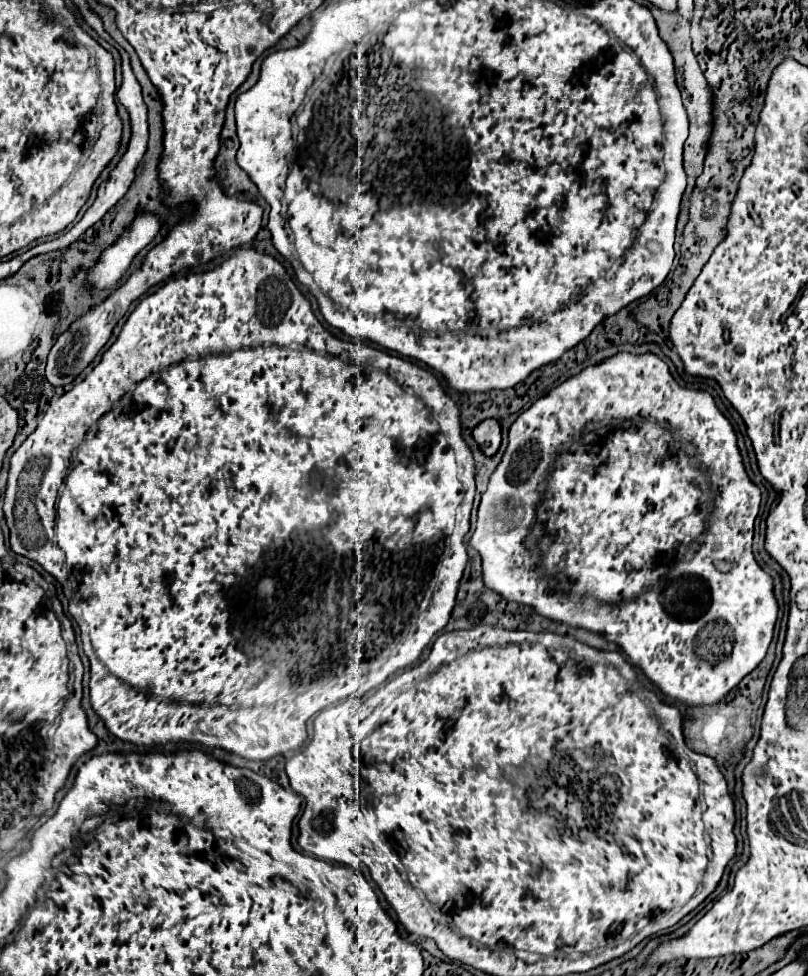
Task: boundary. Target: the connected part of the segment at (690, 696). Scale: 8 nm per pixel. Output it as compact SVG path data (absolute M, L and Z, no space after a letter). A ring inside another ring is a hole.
M618 353L618 355L614 355L614 357L610 357L608 361L604 361L602 365L596 365L596 367L588 367L588 369L584 369L580 375L576 375L576 377L570 377L568 381L564 381L562 385L558 385L556 389L552 389L546 397L542 397L542 399L538 399L528 411L524 411L516 421L514 421L514 425L510 427L510 435L508 435L508 447L506 447L506 451L504 451L504 457L502 457L502 461L500 461L500 465L496 467L496 471L492 473L492 477L490 477L490 483L488 483L488 489L486 489L486 493L482 495L482 503L480 503L480 507L478 507L478 529L474 531L474 535L472 535L472 547L482 555L482 569L484 569L484 585L488 587L488 589L492 589L492 591L496 591L496 593L500 593L504 599L508 599L508 601L518 601L518 603L526 603L526 605L532 605L540 615L544 615L544 617L548 617L548 619L554 619L554 621L562 621L562 623L566 623L566 625L570 625L570 627L584 627L584 629L590 629L590 631L594 631L594 633L598 633L598 635L602 635L606 641L612 641L612 643L618 643L620 647L622 647L622 651L630 657L630 661L632 663L636 663L636 665L640 665L642 667L642 671L644 671L644 675L652 681L652 683L656 683L660 689L662 689L662 693L664 695L668 695L668 697L672 697L672 699L680 699L680 701L684 701L684 703L688 703L688 705L714 705L714 703L718 703L720 699L724 699L728 693L730 693L730 689L734 689L764 657L766 657L766 651L768 651L768 645L770 645L770 641L772 641L772 635L774 635L774 623L776 623L776 615L778 615L778 603L776 603L776 599L774 599L774 591L772 591L772 577L768 575L768 573L764 573L760 567L758 567L758 563L756 563L756 559L754 559L754 555L752 555L752 527L754 527L754 519L756 519L756 515L758 515L758 509L760 509L760 489L750 481L750 477L746 475L746 471L744 471L744 465L742 465L742 457L740 457L740 451L738 451L738 447L736 447L736 435L734 435L734 429L732 429L732 425L728 423L728 419L718 411L718 407L716 407L716 403L714 403L714 399L708 395L708 393L704 393L704 391L690 391L690 389L682 389L676 381L674 381L674 377L668 373L668 367L666 367L666 363L660 359L660 357L656 357L656 355L652 355L652 353L648 353L648 355L642 355L642 357L636 357L636 355L630 355L630 353ZM596 413L602 413L602 417L600 419L604 419L604 421L614 421L614 435L612 435L612 431L606 435L606 441L596 441L594 445L590 445L590 449L588 451L584 451L584 453L570 453L572 449L568 449L568 451L562 451L560 455L556 455L556 451L560 451L560 447L564 447L564 443L572 443L572 439L580 439L581 435L583 435L584 430L592 421L598 421L598 415ZM674 432L679 441L680 449L676 449L676 447L672 447L672 449L668 449L668 443L670 443L670 439L672 439L672 443L674 443ZM540 505L540 519L534 523L534 517L536 517L536 507ZM528 537L532 537L534 539L534 549L532 549L532 543L528 543ZM694 539L699 539L696 544L694 556L690 561L682 561L682 559L678 559L678 551L680 551L680 547L684 545L684 543L690 543L690 541L694 541ZM716 561L730 561L730 569L728 571L720 571L720 569L716 569ZM674 571L682 571L682 597L662 597L662 593L660 593L660 587L662 585L666 585L666 583L672 583L672 581L678 581L678 577L676 577L676 573Z

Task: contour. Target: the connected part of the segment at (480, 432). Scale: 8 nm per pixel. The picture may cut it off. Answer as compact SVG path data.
M486 419L482 421L474 431L472 431L476 443L480 445L482 453L486 457L492 457L498 447L500 447L500 423L496 419Z

